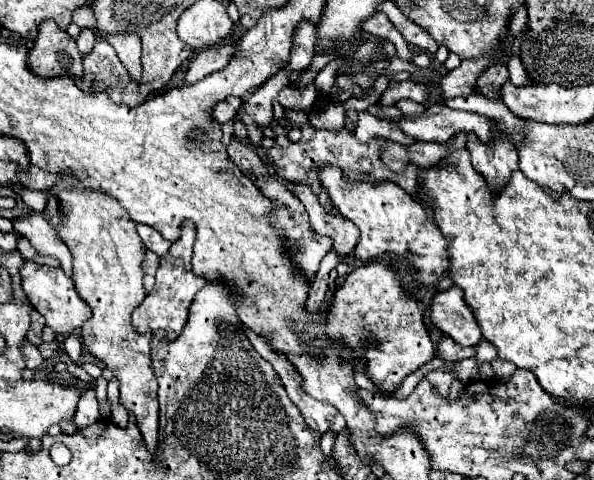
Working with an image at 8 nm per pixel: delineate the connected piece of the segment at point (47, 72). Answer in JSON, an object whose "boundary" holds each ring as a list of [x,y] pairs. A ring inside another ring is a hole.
{"boundary":[[[44,20],[28,52],[28,68],[40,78],[82,76],[82,56],[76,42],[66,32],[60,32],[54,20]]]}

